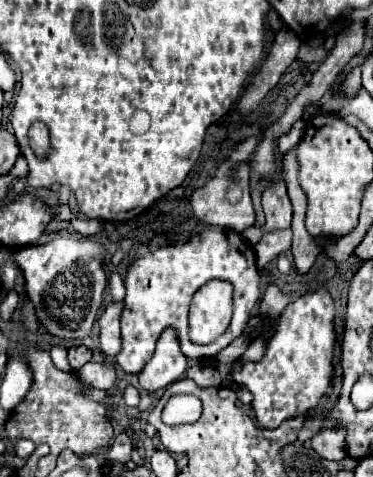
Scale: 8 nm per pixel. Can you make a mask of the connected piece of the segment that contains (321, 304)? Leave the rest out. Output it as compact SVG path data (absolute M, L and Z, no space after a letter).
M319 288L289 302L281 312L271 338L267 338L265 354L259 362L247 362L235 374L235 383L253 394L251 408L259 424L267 430L277 428L285 418L305 414L315 408L333 376L333 344L335 344L335 307L331 294Z

